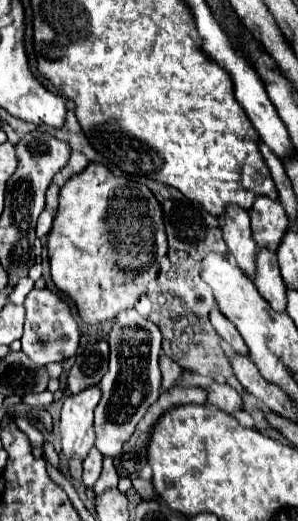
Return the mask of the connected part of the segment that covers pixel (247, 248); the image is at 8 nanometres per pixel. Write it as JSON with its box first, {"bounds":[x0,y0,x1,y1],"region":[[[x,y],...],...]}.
{"bounds":[224,205,258,277],"region":[[[238,205],[228,207],[224,215],[224,241],[234,257],[236,265],[250,277],[254,275],[254,251],[258,251],[252,231],[250,231],[250,217],[248,211],[242,211]]]}

